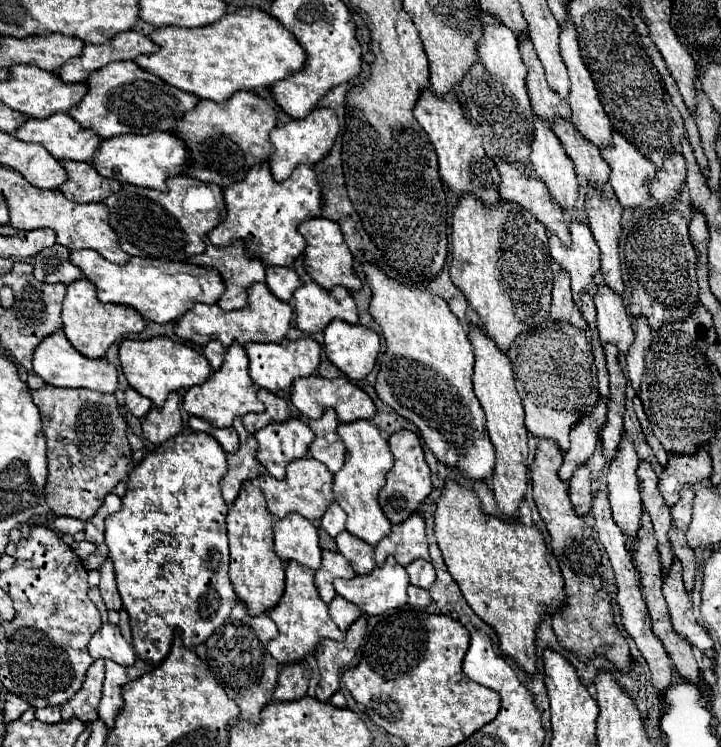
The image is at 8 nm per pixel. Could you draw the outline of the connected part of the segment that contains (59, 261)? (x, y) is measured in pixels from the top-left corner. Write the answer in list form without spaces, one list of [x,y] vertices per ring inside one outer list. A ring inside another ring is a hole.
[[[53,244],[41,250],[33,260],[33,268],[35,268],[33,272],[35,278],[49,284],[55,284],[55,282],[71,284],[83,278],[83,272],[69,258],[69,248],[61,244]]]

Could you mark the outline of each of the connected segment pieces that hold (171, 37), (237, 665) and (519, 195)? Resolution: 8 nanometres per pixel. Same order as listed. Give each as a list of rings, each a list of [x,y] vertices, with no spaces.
[[[251,6],[229,12],[219,22],[215,22],[211,26],[203,26],[203,28],[179,28],[179,26],[157,28],[155,32],[149,34],[149,38],[159,42],[161,50],[155,54],[137,58],[135,62],[139,66],[143,66],[145,70],[149,70],[151,74],[169,82],[171,86],[193,92],[199,98],[207,98],[213,102],[223,102],[239,90],[269,88],[275,82],[299,72],[307,62],[307,54],[305,54],[303,46],[293,38],[293,34],[269,12],[265,12],[261,8],[251,8]]]
[[[237,602],[227,622],[223,622],[205,642],[209,670],[215,676],[215,680],[223,686],[227,696],[237,702],[241,710],[239,720],[257,724],[261,720],[259,718],[261,708],[273,698],[273,690],[279,676],[279,662],[269,654],[267,644],[275,636],[277,636],[277,626],[267,612],[251,616],[247,612],[247,604]]]
[[[501,160],[497,162],[497,168],[501,174],[501,198],[519,204],[527,212],[531,212],[537,222],[541,222],[549,232],[553,232],[565,246],[571,244],[571,234],[563,222],[563,212],[559,210],[559,204],[553,202],[551,194],[547,194],[543,182],[539,182],[539,178],[531,176],[523,168],[515,168]]]

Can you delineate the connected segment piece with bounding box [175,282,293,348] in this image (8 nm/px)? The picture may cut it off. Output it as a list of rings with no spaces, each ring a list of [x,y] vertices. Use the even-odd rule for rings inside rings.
[[[255,284],[249,286],[249,306],[241,310],[231,310],[225,312],[219,308],[219,304],[195,304],[179,322],[177,322],[177,336],[183,340],[191,340],[199,346],[205,346],[211,340],[221,340],[225,348],[231,346],[233,340],[239,344],[247,342],[281,342],[287,336],[287,330],[291,326],[293,318],[293,308],[291,304],[279,300],[265,284]]]

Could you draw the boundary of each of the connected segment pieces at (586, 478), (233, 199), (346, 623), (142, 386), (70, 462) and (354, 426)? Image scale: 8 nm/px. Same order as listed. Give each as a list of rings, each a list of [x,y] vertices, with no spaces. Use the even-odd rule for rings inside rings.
[[[581,466],[569,480],[569,498],[575,506],[577,516],[587,516],[591,512],[593,490],[591,490],[591,474],[587,466]]]
[[[267,162],[255,164],[249,168],[247,176],[241,182],[231,184],[223,192],[227,218],[211,230],[207,236],[215,246],[227,246],[235,240],[245,240],[247,254],[259,256],[265,264],[271,266],[291,266],[299,254],[307,248],[305,238],[299,234],[299,224],[321,216],[323,212],[323,192],[317,182],[313,168],[299,164],[293,174],[277,182],[271,174]]]
[[[335,596],[329,604],[329,616],[343,632],[359,618],[359,614],[361,614],[361,610],[357,606],[351,606],[351,602],[347,602],[345,598],[339,598],[339,596]]]
[[[155,336],[149,340],[125,338],[119,344],[119,360],[129,386],[135,388],[139,394],[147,396],[149,400],[153,400],[155,406],[163,406],[169,392],[187,390],[191,386],[203,384],[213,372],[207,358],[201,352],[165,336]]]
[[[45,384],[31,394],[41,412],[47,438],[49,476],[45,484],[45,500],[57,516],[73,516],[87,522],[99,510],[103,498],[121,480],[127,480],[131,466],[131,448],[127,440],[129,426],[111,394],[83,388],[55,388],[51,384]]]
[[[371,420],[341,424],[337,432],[341,440],[345,442],[347,456],[345,456],[345,466],[335,474],[333,494],[339,506],[347,512],[347,532],[375,546],[381,538],[385,538],[391,532],[391,526],[393,526],[377,502],[377,494],[383,488],[385,474],[393,466],[393,454],[389,450],[387,440],[381,436],[379,428]]]

